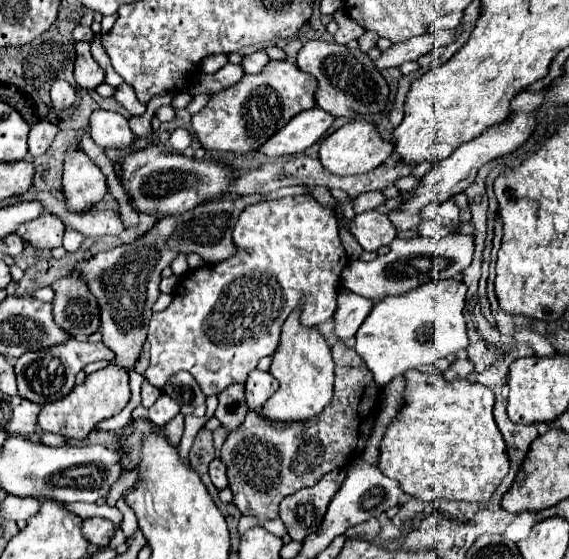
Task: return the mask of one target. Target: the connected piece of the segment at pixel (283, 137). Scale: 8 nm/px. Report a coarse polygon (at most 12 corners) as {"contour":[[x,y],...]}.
{"contour":[[320,107],[298,113],[260,147],[268,157],[304,153],[332,127]]}

